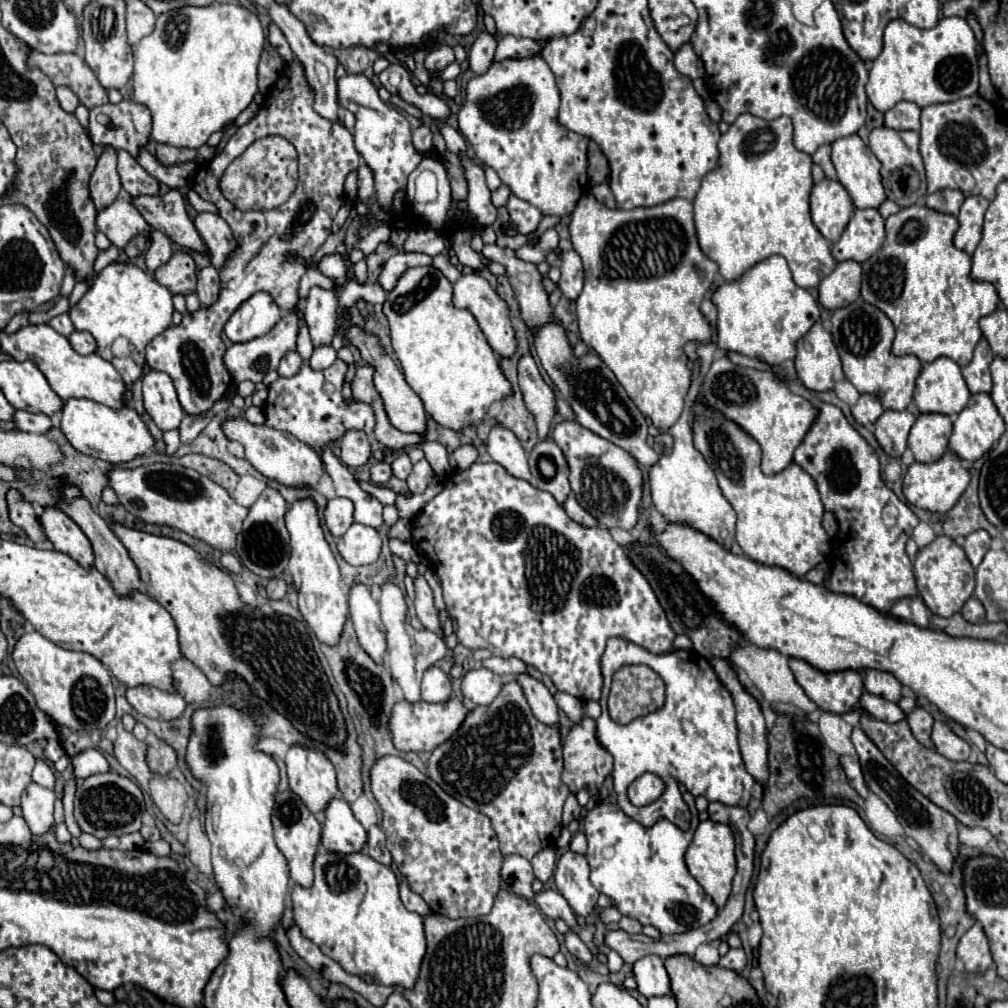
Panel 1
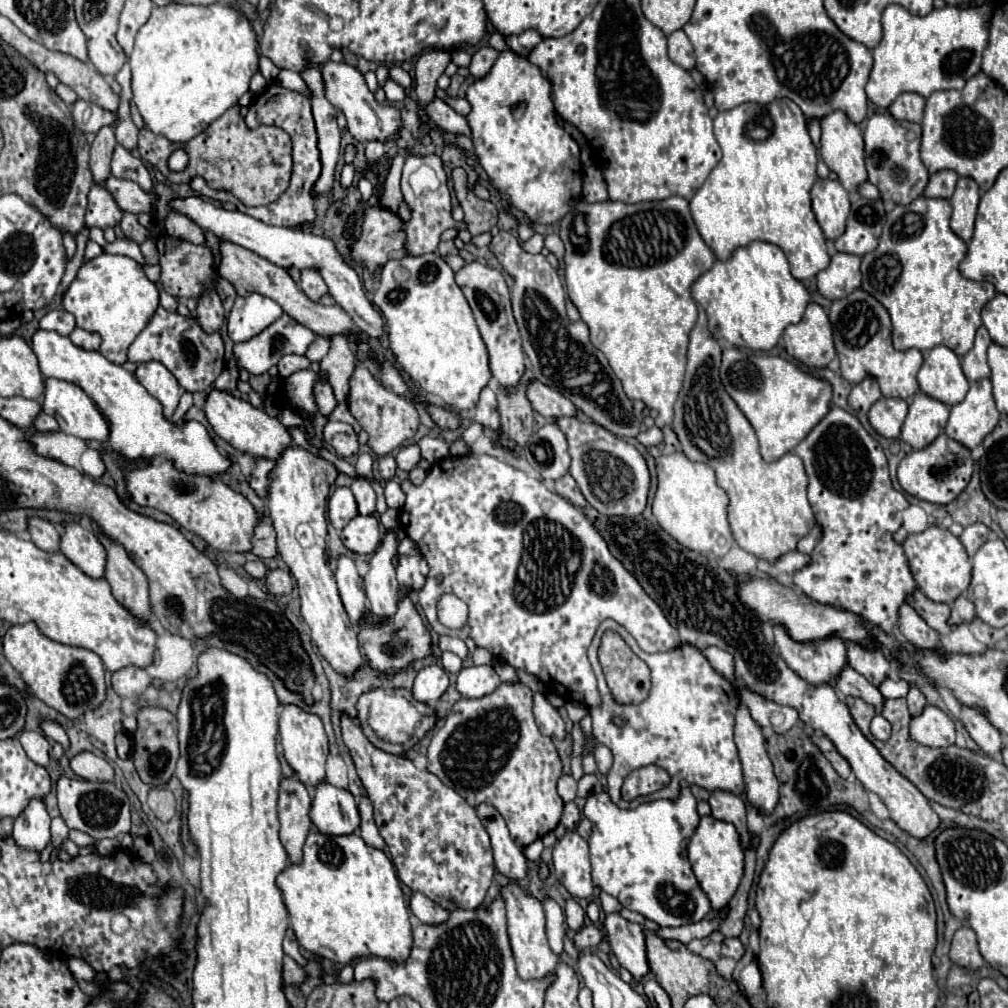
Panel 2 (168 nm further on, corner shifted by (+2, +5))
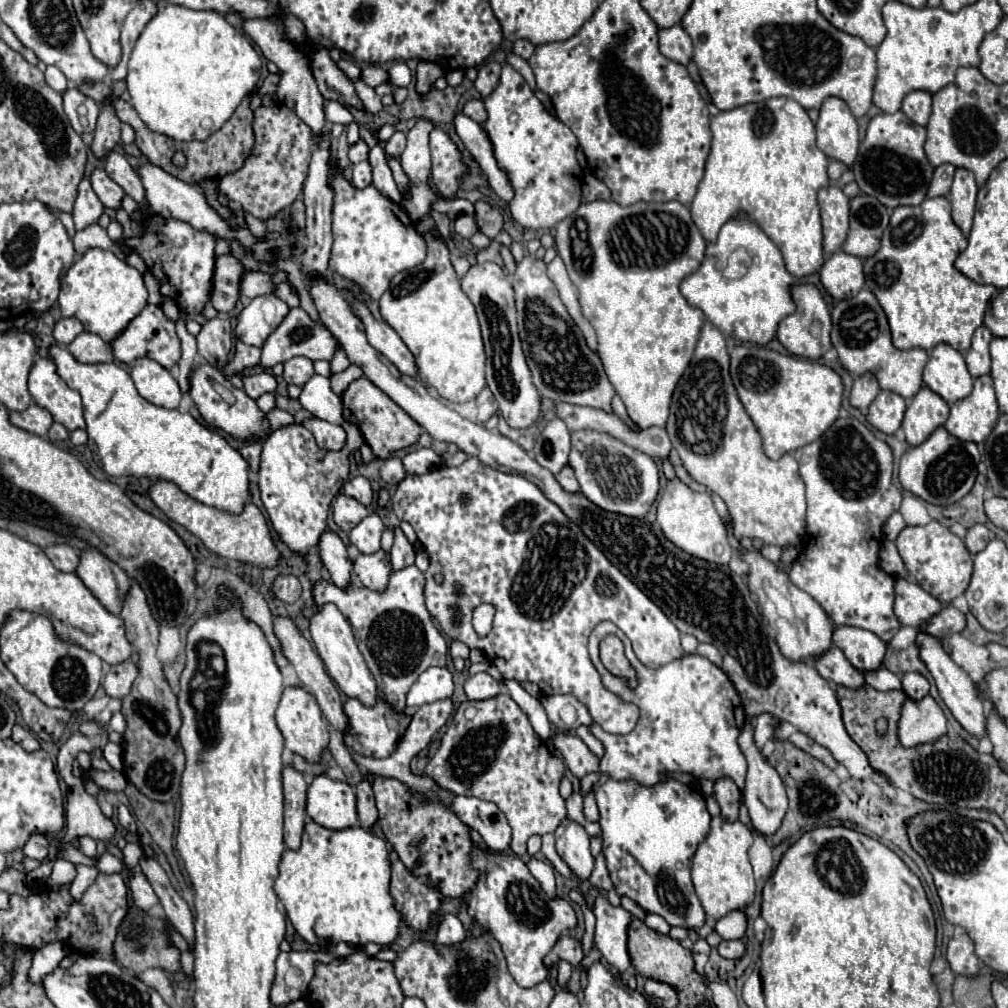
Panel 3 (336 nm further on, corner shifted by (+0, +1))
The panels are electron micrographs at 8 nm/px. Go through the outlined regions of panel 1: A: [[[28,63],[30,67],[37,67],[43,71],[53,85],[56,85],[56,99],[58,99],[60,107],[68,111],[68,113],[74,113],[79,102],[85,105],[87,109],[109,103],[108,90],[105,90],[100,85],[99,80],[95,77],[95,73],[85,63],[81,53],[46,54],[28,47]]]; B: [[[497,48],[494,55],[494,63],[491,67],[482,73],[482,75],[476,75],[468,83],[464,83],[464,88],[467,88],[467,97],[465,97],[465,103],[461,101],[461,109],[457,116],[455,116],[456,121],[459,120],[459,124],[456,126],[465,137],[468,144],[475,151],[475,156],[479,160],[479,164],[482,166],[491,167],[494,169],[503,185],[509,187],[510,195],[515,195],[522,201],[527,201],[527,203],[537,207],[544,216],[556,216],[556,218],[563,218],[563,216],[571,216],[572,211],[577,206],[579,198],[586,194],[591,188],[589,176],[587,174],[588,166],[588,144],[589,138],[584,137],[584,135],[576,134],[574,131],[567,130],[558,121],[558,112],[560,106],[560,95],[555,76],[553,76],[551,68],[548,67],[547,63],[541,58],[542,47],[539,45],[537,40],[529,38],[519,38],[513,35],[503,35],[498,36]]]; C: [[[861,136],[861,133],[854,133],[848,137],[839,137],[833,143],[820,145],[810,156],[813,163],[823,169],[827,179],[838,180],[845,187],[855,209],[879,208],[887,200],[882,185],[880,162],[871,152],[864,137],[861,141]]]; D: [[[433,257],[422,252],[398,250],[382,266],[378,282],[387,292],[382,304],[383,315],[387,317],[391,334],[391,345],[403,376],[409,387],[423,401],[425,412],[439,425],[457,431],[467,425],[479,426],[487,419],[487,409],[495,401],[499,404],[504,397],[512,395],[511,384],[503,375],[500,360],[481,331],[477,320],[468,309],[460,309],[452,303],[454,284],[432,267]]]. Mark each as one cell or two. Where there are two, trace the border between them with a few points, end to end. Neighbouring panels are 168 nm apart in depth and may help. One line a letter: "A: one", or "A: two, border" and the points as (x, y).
A: two, border (56, 86), (66, 86), (79, 101)
B: two, border (539, 54), (523, 58), (503, 58), (494, 62)
C: two, border (830, 144), (830, 161), (834, 166), (837, 179)
D: two, border (431, 265), (408, 267), (395, 280), (395, 284), (388, 292)

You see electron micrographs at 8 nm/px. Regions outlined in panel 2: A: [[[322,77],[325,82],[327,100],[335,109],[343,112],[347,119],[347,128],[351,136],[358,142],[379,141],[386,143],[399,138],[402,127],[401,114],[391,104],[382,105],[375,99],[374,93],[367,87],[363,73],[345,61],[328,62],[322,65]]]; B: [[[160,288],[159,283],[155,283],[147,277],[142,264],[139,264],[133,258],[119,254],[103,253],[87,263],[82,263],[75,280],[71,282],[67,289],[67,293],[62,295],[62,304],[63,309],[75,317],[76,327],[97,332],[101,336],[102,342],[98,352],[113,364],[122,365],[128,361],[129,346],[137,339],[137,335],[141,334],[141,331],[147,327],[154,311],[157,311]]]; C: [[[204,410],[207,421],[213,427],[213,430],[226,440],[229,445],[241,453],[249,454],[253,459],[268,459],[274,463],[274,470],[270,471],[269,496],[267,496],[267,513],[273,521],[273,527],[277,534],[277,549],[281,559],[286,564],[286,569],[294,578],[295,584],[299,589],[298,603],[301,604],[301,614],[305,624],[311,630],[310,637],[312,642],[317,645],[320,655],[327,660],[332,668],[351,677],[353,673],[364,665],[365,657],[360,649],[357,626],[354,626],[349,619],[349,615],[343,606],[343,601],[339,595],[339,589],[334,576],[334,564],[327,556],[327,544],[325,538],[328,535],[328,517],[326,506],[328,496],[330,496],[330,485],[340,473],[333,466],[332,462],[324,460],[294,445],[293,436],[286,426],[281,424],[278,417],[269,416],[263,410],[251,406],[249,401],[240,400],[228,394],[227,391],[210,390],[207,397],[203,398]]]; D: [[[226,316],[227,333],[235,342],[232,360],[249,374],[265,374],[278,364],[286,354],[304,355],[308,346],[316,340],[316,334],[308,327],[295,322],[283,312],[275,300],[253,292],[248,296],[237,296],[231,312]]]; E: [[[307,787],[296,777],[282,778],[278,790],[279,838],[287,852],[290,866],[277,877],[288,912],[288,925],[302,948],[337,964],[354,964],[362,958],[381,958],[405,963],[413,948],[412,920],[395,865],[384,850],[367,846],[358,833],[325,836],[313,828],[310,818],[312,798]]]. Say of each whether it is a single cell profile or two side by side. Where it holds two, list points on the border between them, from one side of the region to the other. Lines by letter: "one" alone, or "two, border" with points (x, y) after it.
A: one
B: one
C: two, border (293, 445), (288, 446), (274, 463)
D: two, border (284, 313), (255, 335), (235, 343)
E: two, border (313, 828), (307, 834), (302, 845), (302, 860), (299, 863), (290, 865)

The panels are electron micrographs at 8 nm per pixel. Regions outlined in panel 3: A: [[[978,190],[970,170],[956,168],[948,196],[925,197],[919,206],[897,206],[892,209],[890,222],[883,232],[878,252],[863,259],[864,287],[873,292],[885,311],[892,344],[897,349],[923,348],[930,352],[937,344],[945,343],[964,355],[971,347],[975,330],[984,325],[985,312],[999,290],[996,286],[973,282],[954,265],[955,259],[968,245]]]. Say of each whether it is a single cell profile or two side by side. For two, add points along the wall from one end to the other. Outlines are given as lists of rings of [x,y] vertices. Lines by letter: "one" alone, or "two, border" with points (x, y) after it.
A: two, border (945, 197), (951, 206), (952, 221), (967, 237)

